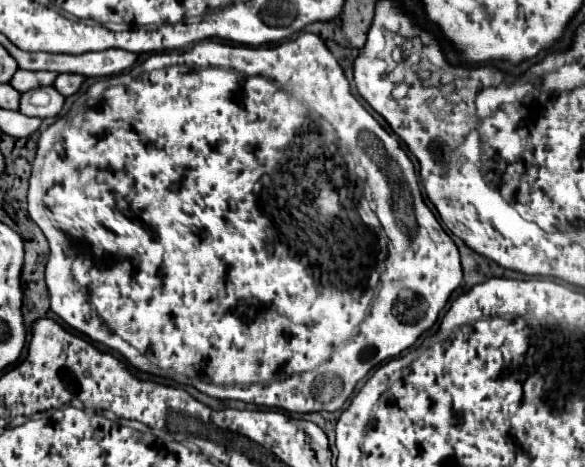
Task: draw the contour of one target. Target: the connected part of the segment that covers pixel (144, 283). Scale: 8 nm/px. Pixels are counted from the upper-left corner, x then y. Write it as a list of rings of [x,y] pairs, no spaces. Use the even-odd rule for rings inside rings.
[[[301,32],[297,38],[269,48],[199,42],[185,52],[149,56],[143,64],[135,66],[131,72],[125,74],[125,82],[101,80],[93,84],[87,90],[87,94],[83,94],[75,102],[75,106],[65,118],[59,118],[41,134],[39,150],[33,162],[33,174],[29,180],[27,200],[29,200],[29,216],[51,242],[49,244],[51,256],[47,262],[45,280],[51,296],[51,310],[59,318],[63,318],[63,322],[67,322],[77,332],[87,334],[91,340],[121,352],[133,366],[137,366],[143,372],[165,376],[185,386],[195,386],[199,392],[205,392],[213,398],[243,400],[257,406],[280,408],[289,413],[307,414],[321,410],[327,412],[339,410],[353,394],[357,382],[367,376],[367,370],[371,372],[375,366],[381,364],[381,360],[399,356],[403,350],[413,346],[425,330],[429,330],[437,322],[439,312],[447,304],[447,298],[463,280],[459,250],[451,240],[451,236],[441,228],[435,214],[423,202],[413,162],[401,148],[397,136],[381,128],[381,124],[367,112],[367,108],[361,106],[361,102],[351,94],[349,82],[345,80],[343,68],[339,66],[337,58],[331,54],[331,50],[325,46],[325,42],[319,36],[309,32]],[[364,202],[377,204],[375,212],[379,222],[383,222],[385,230],[381,230],[381,224],[371,226],[365,220],[361,220],[359,208]],[[387,236],[391,240],[391,246],[389,246],[389,258],[385,259]],[[67,244],[73,244],[77,254],[91,254],[93,266],[99,270],[91,274],[91,282],[85,292],[75,282],[73,262],[67,256],[65,248]]]

